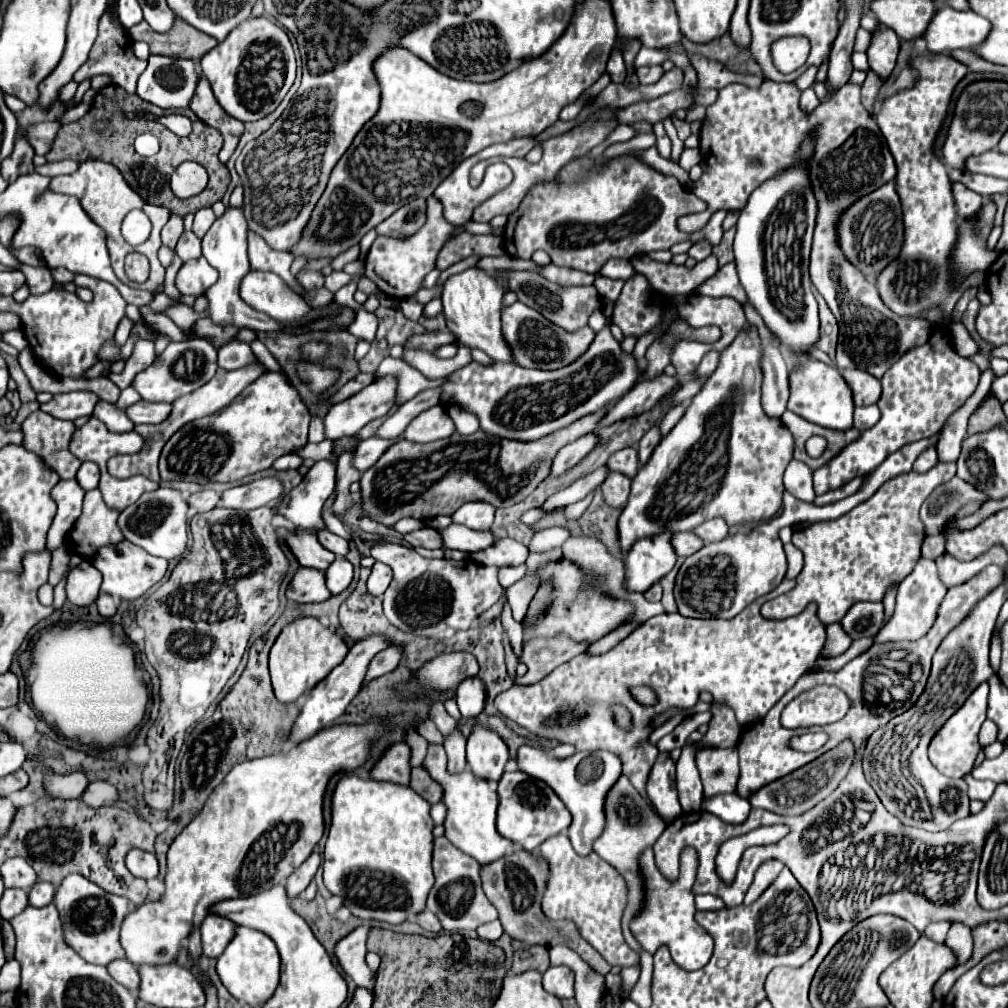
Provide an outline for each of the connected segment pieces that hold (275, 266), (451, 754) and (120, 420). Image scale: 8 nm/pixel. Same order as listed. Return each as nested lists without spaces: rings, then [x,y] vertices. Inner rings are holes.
[[[254,232],[248,234],[248,260],[254,270],[270,270],[278,276],[282,276],[282,280],[297,294],[304,296],[305,290],[290,272],[290,264],[294,258],[288,258],[288,252],[278,252],[272,250],[260,236],[256,236]]]
[[[458,720],[458,728],[444,738],[444,748],[448,754],[448,770],[462,772],[466,768],[466,736],[462,734],[462,720]]]
[[[98,402],[94,416],[100,418],[112,432],[130,432],[134,428],[134,422],[126,416],[126,412],[110,402]]]

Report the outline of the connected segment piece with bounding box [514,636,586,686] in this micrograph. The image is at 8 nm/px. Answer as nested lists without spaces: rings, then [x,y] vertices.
[[[556,636],[554,640],[534,640],[530,644],[524,644],[522,662],[528,666],[528,672],[520,678],[514,678],[514,684],[526,686],[542,680],[566,660],[572,660],[574,656],[582,654],[584,648],[586,644],[574,644],[566,636]]]

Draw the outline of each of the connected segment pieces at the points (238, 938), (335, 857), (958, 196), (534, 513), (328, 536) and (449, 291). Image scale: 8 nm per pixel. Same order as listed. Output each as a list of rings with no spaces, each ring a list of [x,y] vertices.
[[[238,926],[234,938],[230,940],[230,944],[226,946],[226,950],[220,954],[216,962],[216,972],[222,984],[226,986],[226,990],[236,1000],[250,1006],[262,1006],[278,986],[278,972],[280,972],[278,948],[274,948],[274,942],[264,932]]]
[[[344,774],[332,792],[332,820],[324,848],[324,884],[326,888],[344,898],[344,906],[352,916],[362,920],[378,920],[400,924],[414,918],[426,908],[428,892],[434,886],[432,874],[432,818],[430,804],[418,796],[410,786],[392,782],[362,780],[354,774]]]
[[[954,184],[952,194],[954,194],[956,206],[958,206],[958,216],[962,220],[978,216],[980,208],[982,208],[982,196],[980,194],[968,190],[964,184]]]
[[[532,508],[532,510],[528,510],[526,514],[522,514],[522,524],[528,524],[528,526],[534,526],[536,522],[540,522],[542,518],[548,518],[548,516],[552,516],[554,512],[550,512],[550,514],[544,514],[542,510],[538,510],[538,508]]]
[[[320,530],[318,540],[320,540],[320,544],[324,548],[334,552],[336,556],[346,556],[346,552],[348,552],[348,542],[342,536],[336,536],[336,534],[328,532],[328,530]]]
[[[472,268],[464,270],[456,276],[450,276],[442,288],[442,314],[446,318],[446,326],[456,334],[458,342],[468,348],[484,350],[496,362],[512,362],[512,352],[502,338],[500,326],[500,310],[502,310],[504,290],[498,286],[494,278],[490,278],[484,270]]]

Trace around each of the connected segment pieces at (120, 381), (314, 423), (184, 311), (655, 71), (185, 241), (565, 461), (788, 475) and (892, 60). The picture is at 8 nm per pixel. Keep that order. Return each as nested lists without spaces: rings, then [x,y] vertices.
[[[138,339],[133,350],[133,355],[125,360],[123,371],[115,374],[115,380],[113,379],[114,374],[110,378],[120,390],[123,390],[131,385],[137,373],[143,371],[153,363],[155,356],[155,344],[148,340]]]
[[[316,416],[311,417],[308,442],[319,443],[325,439],[323,421]]]
[[[176,304],[176,306],[170,306],[168,310],[165,310],[165,314],[172,319],[174,324],[182,330],[190,328],[198,318],[207,318],[209,317],[208,310],[203,312],[195,312],[192,308],[184,306],[184,304]]]
[[[642,66],[636,70],[636,76],[640,84],[656,84],[664,76],[664,68],[662,66]]]
[[[184,232],[176,244],[176,254],[182,258],[182,262],[194,260],[202,256],[202,248],[200,248],[200,238],[194,232]]]
[[[592,432],[592,434],[586,434],[586,436],[578,438],[576,442],[564,446],[564,448],[556,454],[556,458],[554,458],[554,462],[552,462],[552,472],[550,472],[550,474],[552,474],[552,476],[564,474],[564,472],[570,470],[572,466],[576,466],[598,442],[600,442],[600,436],[598,436],[596,432]]]
[[[792,460],[784,472],[784,486],[786,490],[796,496],[798,500],[812,502],[814,500],[814,490],[812,490],[812,468],[806,464]]]
[[[884,28],[880,32],[872,34],[872,44],[868,48],[868,62],[870,68],[876,72],[876,76],[880,80],[886,80],[890,76],[890,72],[894,70],[896,64],[896,56],[898,56],[898,36]]]

